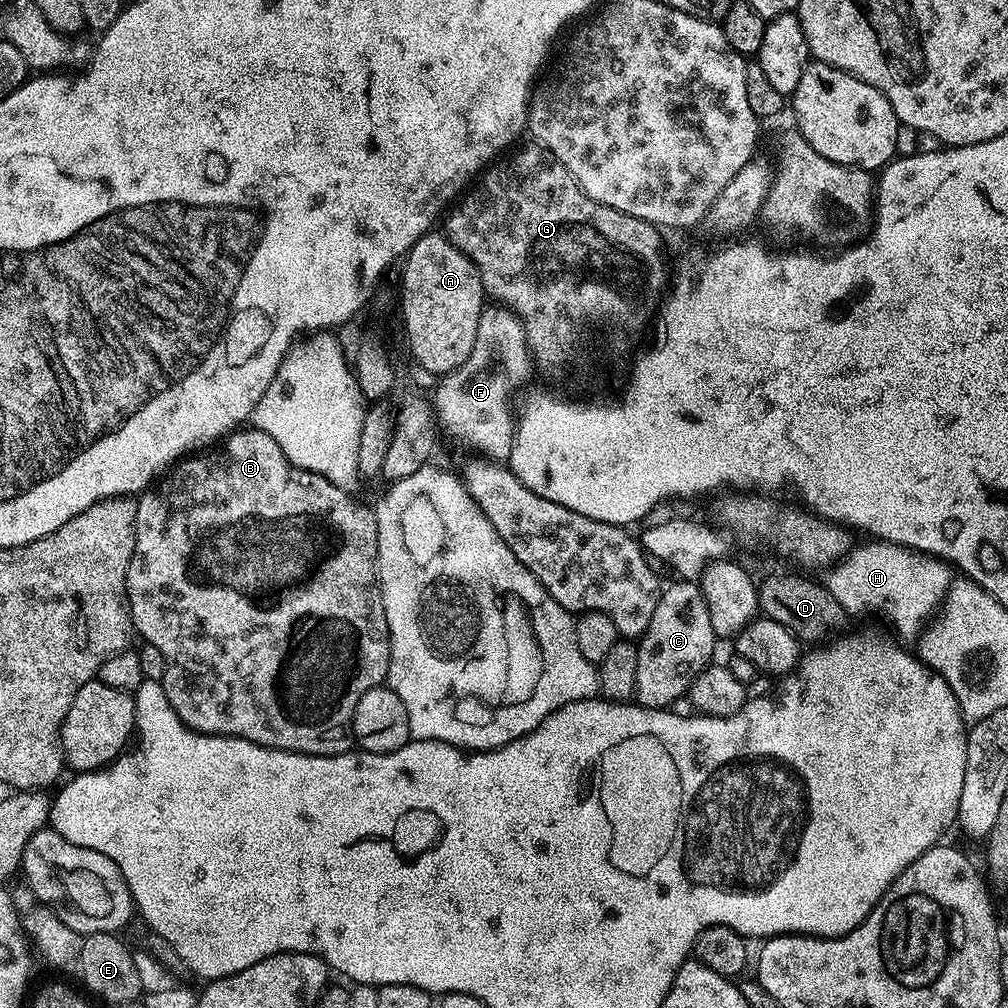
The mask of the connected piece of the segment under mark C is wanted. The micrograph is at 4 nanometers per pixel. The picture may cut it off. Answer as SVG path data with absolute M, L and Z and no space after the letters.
M680 580L663 589L660 601L654 610L654 618L650 618L650 626L636 644L638 654L638 682L635 699L646 708L671 709L676 699L682 699L691 689L692 684L713 663L712 655L716 652L718 638L714 634L714 626L710 626L710 610L706 606L706 598L699 583Z

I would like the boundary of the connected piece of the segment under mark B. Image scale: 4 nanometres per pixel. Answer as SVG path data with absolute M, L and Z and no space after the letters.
M248 426L243 430L237 430L227 437L220 447L212 450L217 450L217 452L212 452L209 456L192 454L187 458L181 459L163 477L163 479L165 478L164 481L161 479L159 482L153 483L147 490L139 493L136 500L138 518L136 519L134 554L130 558L130 570L126 570L128 609L132 615L133 629L138 633L138 636L141 636L139 639L143 643L153 644L154 646L158 646L158 650L162 650L162 658L166 658L166 674L162 681L164 693L174 710L174 714L178 714L178 718L182 718L184 725L192 729L192 731L205 732L208 736L237 736L243 740L261 744L267 748L277 748L278 750L286 750L287 752L301 752L307 756L337 756L343 752L351 752L354 748L354 741L350 729L352 727L352 719L354 718L354 710L358 706L358 698L362 698L362 694L366 694L366 690L374 690L381 687L387 681L388 667L390 666L390 638L388 637L388 627L386 626L386 610L382 606L382 598L380 597L378 569L376 566L378 526L376 525L375 511L369 505L367 508L366 505L359 504L354 497L348 496L352 494L349 494L343 488L334 486L325 476L319 476L310 470L294 466L288 461L286 454L282 454L278 442L274 442L274 438L270 438L270 434L266 434L261 428Z

